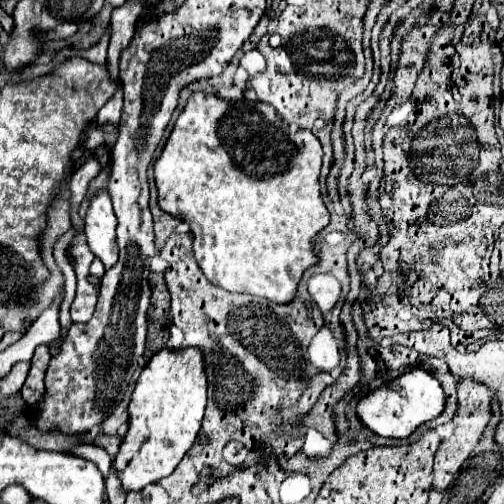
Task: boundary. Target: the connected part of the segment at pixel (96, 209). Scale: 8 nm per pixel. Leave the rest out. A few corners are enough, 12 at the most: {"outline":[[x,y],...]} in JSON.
{"outline":[[106,188],[90,198],[88,246],[108,270],[118,260],[116,214]]}

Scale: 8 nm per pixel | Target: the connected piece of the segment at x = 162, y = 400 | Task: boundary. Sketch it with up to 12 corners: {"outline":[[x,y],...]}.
{"outline":[[198,348],[146,364],[112,460],[126,494],[170,476],[206,408]]}

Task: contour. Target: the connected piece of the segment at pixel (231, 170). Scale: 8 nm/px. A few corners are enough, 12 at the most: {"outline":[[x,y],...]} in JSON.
{"outline":[[192,92],[154,164],[206,278],[286,304],[322,146]]}

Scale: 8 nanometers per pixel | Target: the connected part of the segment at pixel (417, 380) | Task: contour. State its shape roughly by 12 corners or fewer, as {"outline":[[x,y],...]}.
{"outline":[[426,370],[364,394],[360,422],[386,438],[408,438],[444,410]]}

